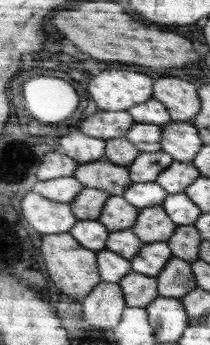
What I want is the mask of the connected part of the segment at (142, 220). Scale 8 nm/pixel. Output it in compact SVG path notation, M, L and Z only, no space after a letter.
M158 205L147 207L144 213L139 213L139 219L131 230L144 244L151 244L167 242L174 235L177 227L162 205Z

